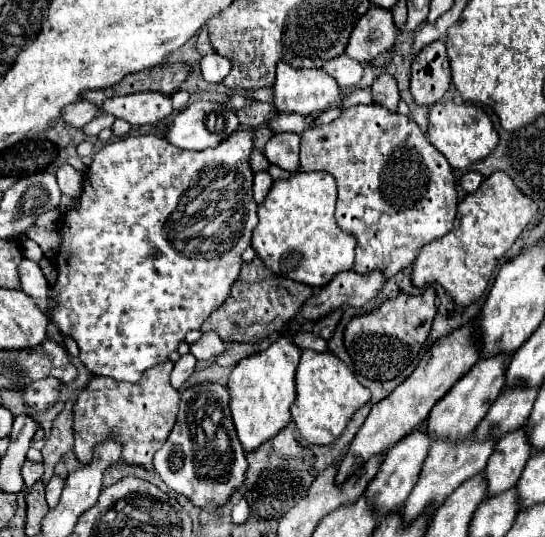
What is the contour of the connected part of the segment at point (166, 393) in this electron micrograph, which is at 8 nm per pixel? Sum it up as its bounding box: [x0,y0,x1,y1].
[73,362,181,470]

